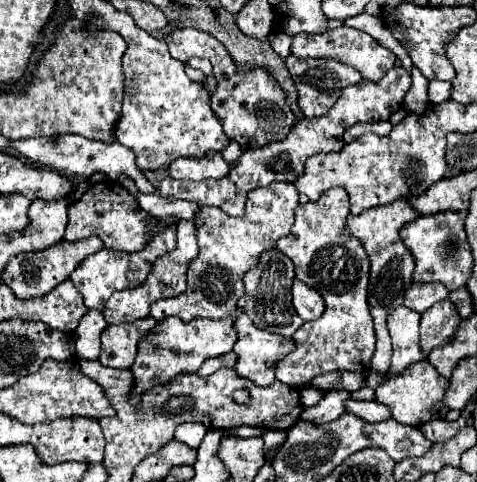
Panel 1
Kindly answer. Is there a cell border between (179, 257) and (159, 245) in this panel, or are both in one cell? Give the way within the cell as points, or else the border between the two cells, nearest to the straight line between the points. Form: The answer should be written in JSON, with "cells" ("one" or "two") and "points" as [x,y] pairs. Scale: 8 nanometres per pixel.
{"cells":"two","points":[[106,304],[112,297],[112,294],[120,290],[140,286],[148,277],[154,262],[160,256],[164,256],[164,254],[176,248],[176,225]]}

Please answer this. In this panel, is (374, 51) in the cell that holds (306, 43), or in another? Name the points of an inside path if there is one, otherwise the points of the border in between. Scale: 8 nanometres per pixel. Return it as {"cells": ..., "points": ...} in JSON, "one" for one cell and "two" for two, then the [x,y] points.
{"cells":"one","points":[[343,52]]}

